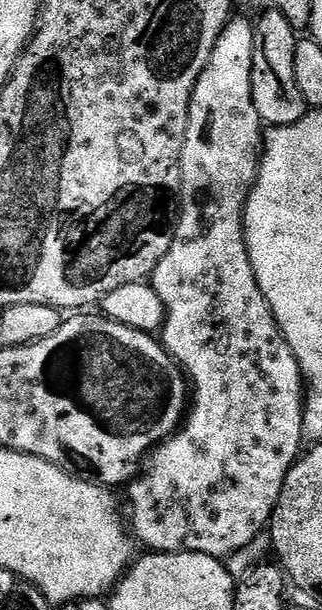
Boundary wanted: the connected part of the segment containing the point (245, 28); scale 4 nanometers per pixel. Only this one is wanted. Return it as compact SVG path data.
M234 17L223 29L223 33L219 37L219 41L215 41L215 49L211 49L211 57L207 61L207 65L203 69L203 73L199 77L199 81L193 90L191 97L191 105L189 106L189 116L187 117L187 133L183 141L183 153L181 154L181 198L179 200L179 214L177 217L177 227L173 231L173 240L171 241L171 249L167 249L167 253L163 257L163 261L159 261L159 265L155 265L151 276L151 286L155 289L155 293L159 293L159 301L163 301L165 306L165 325L159 332L160 342L164 343L165 350L175 362L181 366L181 370L185 372L185 378L191 384L191 406L188 408L187 414L180 428L173 432L164 443L157 444L152 451L149 452L143 463L143 470L138 474L137 478L132 483L128 484L127 490L124 492L125 499L129 502L129 511L127 507L127 527L131 532L134 540L138 544L141 543L153 553L172 553L174 551L186 551L187 553L207 553L211 557L225 561L229 556L235 554L237 550L243 549L251 544L256 538L263 535L263 532L269 526L269 518L273 515L275 505L279 501L279 493L283 489L283 481L287 477L287 473L297 462L303 451L301 434L303 433L303 413L305 412L305 397L303 394L303 376L299 369L299 361L295 357L295 353L291 349L291 345L287 345L287 341L283 337L283 333L279 329L277 319L273 315L272 309L269 308L267 297L263 297L263 293L259 289L259 281L255 277L255 269L249 260L249 250L245 244L245 203L249 199L249 192L253 189L253 183L257 180L257 170L261 168L261 152L263 150L263 124L259 113L253 104L253 90L251 89L251 73L253 72L253 54L255 53L255 27L252 22L248 23L245 19Z

